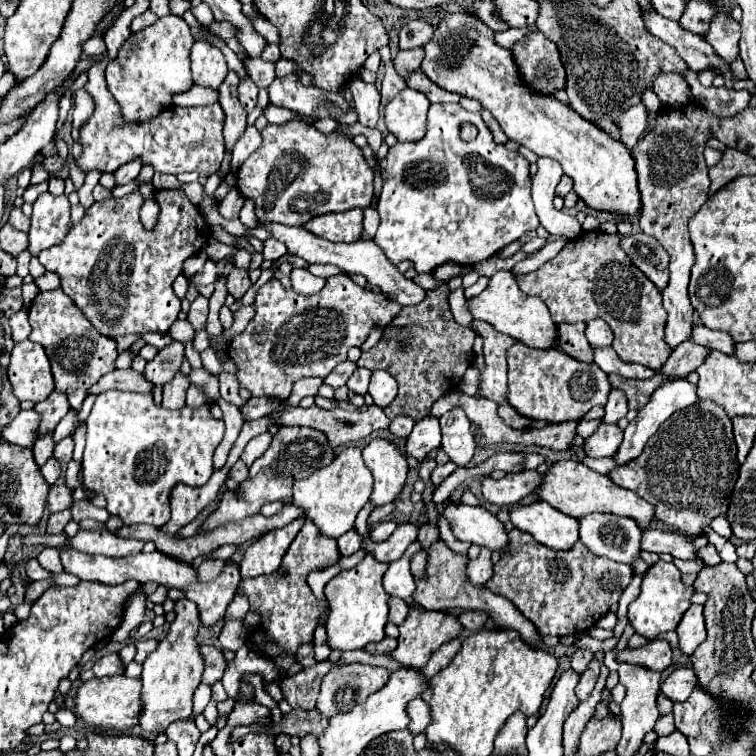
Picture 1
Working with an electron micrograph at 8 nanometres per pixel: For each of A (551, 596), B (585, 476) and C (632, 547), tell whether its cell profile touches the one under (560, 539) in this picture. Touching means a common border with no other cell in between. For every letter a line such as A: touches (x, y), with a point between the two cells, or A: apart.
A: touches (544, 543)
B: touches (557, 509)
C: touches (578, 529)

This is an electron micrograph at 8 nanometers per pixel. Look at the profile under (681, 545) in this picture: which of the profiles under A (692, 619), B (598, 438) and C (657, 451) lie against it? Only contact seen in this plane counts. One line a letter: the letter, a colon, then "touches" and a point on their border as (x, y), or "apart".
A: apart
B: apart
C: touches (681, 533)

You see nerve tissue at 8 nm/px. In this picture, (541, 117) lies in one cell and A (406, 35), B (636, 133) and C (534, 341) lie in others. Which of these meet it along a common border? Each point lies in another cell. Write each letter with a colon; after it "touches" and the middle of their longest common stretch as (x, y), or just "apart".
A: touches (431, 37)
B: touches (625, 145)
C: apart

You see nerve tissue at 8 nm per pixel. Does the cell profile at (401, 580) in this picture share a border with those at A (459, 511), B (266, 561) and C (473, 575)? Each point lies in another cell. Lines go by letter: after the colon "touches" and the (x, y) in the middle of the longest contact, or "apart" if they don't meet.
A: apart
B: apart
C: apart

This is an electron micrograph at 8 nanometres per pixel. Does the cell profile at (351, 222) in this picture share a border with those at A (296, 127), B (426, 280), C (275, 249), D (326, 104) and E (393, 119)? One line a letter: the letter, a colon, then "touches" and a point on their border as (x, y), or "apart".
A: touches (331, 212)
B: apart
C: apart
D: apart
E: apart

